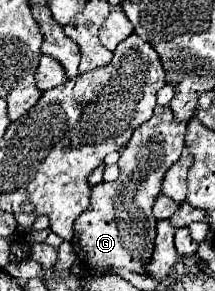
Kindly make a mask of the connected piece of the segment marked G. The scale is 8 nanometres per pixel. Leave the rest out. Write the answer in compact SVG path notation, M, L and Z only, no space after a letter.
M155 107L155 113L149 121L145 121L137 131L133 131L133 137L129 143L123 147L121 157L119 157L119 169L121 175L113 183L99 183L91 189L91 203L87 211L83 211L73 227L75 235L71 239L73 251L77 257L87 263L91 269L129 269L135 273L145 275L145 263L149 261L149 253L153 251L153 239L155 239L155 225L157 221L151 215L153 203L157 195L161 193L161 181L165 171L181 157L181 151L185 147L185 133L187 127L185 123L177 123L169 111L169 107Z

